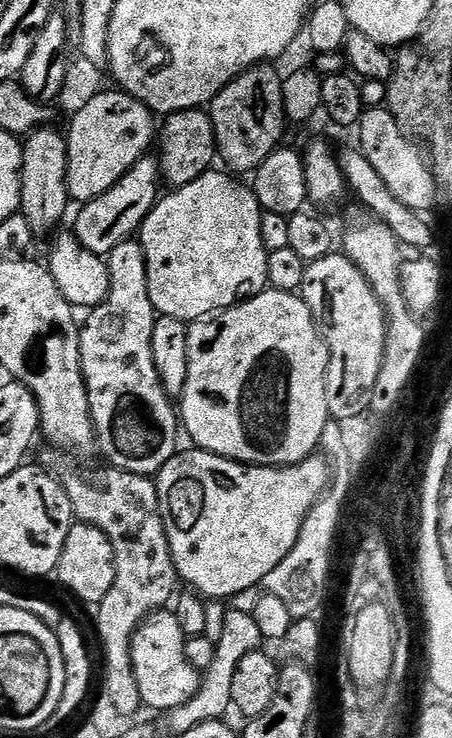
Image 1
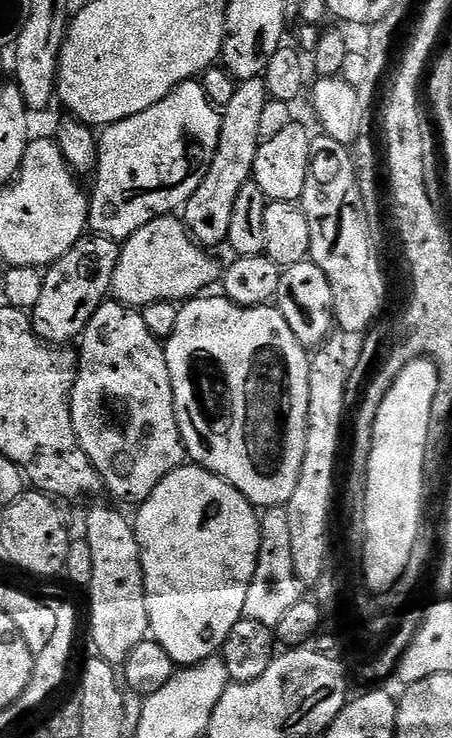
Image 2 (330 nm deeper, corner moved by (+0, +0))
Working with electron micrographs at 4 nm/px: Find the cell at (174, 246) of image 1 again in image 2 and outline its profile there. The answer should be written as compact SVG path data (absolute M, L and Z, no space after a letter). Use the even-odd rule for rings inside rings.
M175 215L159 216L154 222L146 222L142 230L138 230L128 240L120 244L120 257L118 266L114 270L112 279L111 295L120 304L128 308L142 310L154 302L187 302L203 293L212 283L219 281L222 276L221 265L216 265L216 260L211 251L205 250L193 240L187 228L184 227L183 219Z

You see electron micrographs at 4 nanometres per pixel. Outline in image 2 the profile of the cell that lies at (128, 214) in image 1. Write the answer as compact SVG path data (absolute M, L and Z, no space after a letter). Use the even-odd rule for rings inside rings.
M194 79L178 85L150 110L107 125L98 136L100 161L94 173L96 185L90 188L88 228L95 235L123 242L146 222L179 213L214 162L221 115L221 109L206 98L199 79Z

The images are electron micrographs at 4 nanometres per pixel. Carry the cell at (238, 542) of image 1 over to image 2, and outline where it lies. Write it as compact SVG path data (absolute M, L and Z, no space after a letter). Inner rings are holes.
M185 462L154 486L150 498L139 505L137 512L140 513L134 516L134 527L144 571L151 639L160 643L177 666L191 666L217 655L250 604L246 590L250 590L260 549L257 509L220 476Z

